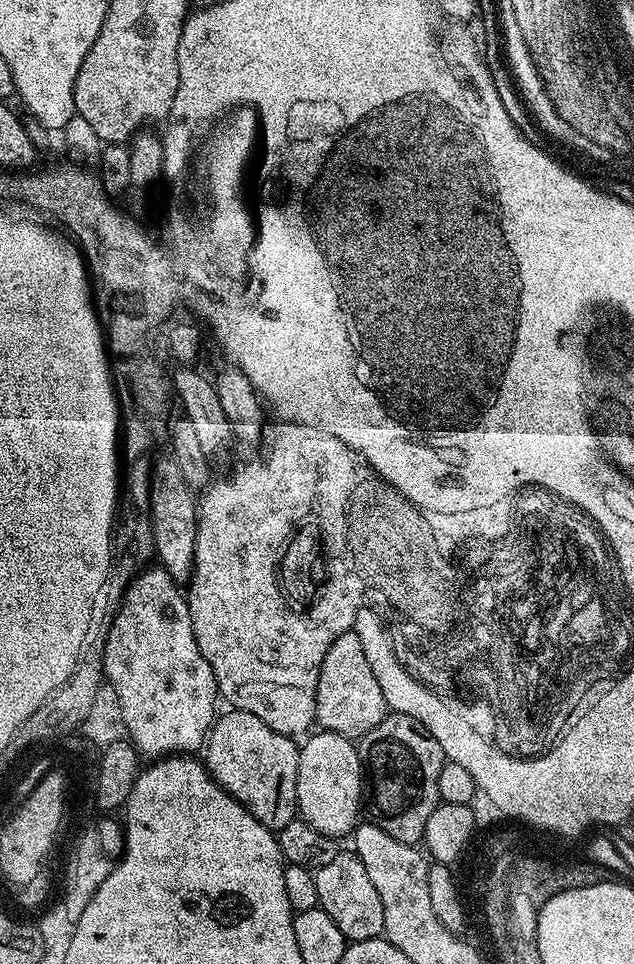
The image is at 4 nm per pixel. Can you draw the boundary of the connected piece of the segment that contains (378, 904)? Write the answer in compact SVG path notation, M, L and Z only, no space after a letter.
M337 851L332 861L326 866L315 869L318 886L318 907L326 910L338 930L342 930L345 941L375 940L384 931L384 911L382 898L378 898L378 890L374 890L374 882L370 882L366 874L366 866L351 851Z

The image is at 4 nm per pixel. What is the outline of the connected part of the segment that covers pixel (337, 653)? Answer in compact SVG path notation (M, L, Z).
M351 630L343 632L334 638L334 646L330 646L326 658L322 658L316 687L316 724L325 732L342 734L356 742L381 724L389 712L386 698L382 698L382 690L370 670L370 662L366 662L358 634Z

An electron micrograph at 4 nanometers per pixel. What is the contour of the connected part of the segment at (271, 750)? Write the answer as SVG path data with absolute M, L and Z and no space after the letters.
M228 710L228 713L217 715L211 732L202 749L202 763L216 780L216 785L233 796L258 822L267 828L279 830L285 828L297 815L296 807L296 775L298 774L298 758L300 750L297 741L290 736L278 734L278 730L270 730L262 718L254 718L254 714Z

